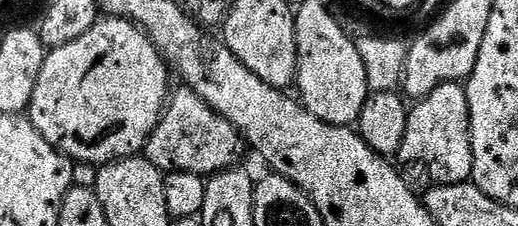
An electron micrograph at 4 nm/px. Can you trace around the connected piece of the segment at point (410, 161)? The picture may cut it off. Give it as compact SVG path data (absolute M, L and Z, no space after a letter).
M462 83L442 84L433 90L433 94L424 96L408 111L405 138L401 142L401 150L397 157L404 169L424 168L432 185L461 184L472 179L473 146L471 145L471 115L467 101L467 89Z

